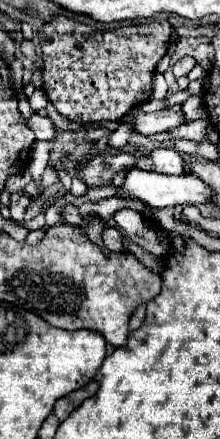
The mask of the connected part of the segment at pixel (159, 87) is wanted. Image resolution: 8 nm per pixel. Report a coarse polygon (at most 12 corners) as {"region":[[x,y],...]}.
{"region":[[161,73],[153,81],[153,99],[165,99],[167,83]]}

